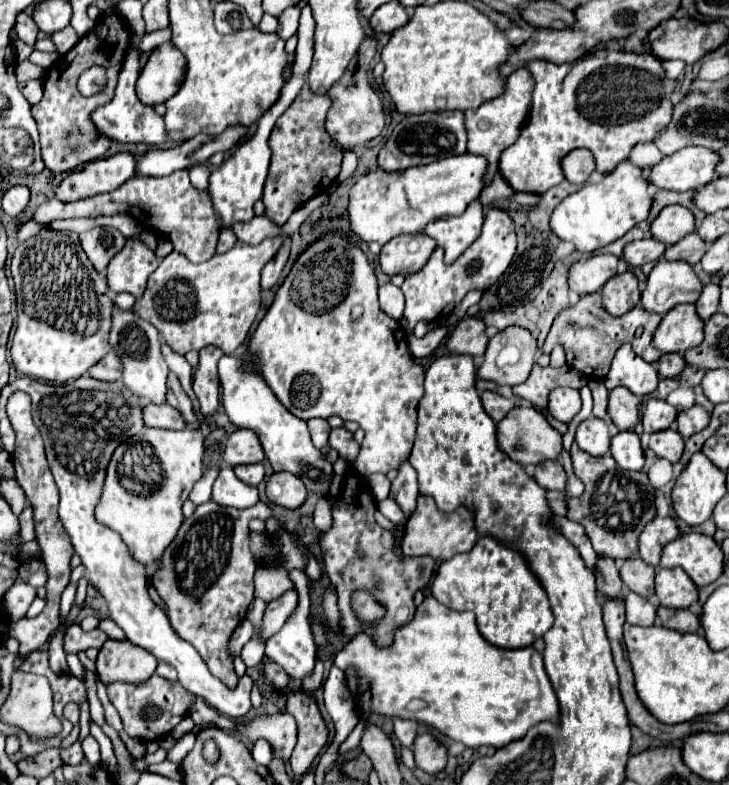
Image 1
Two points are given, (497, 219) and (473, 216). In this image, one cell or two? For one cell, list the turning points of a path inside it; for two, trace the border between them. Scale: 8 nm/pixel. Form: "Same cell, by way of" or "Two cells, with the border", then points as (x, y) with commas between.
Two cells, with the border (437, 246), (444, 249), (444, 261), (447, 264), (456, 262), (456, 259), (480, 236), (486, 207)

